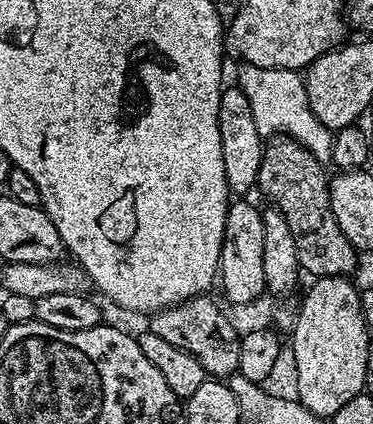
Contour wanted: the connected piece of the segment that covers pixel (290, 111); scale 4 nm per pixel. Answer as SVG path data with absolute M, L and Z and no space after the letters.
M243 63L238 72L237 87L244 90L252 114L256 118L256 130L260 130L263 138L273 137L275 134L290 136L300 146L304 146L317 160L329 161L332 150L333 135L329 128L325 128L312 114L308 106L305 79L292 68L261 68Z

